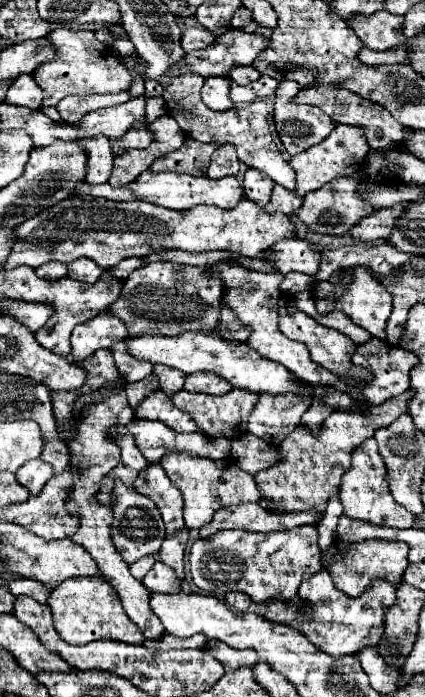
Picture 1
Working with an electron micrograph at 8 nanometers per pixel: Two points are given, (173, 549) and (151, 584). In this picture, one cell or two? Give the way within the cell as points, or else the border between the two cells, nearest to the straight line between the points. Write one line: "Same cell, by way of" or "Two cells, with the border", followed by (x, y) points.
Two cells, with the border (158, 559), (162, 561), (162, 563), (169, 565), (169, 568), (172, 568), (173, 572), (176, 572), (177, 580), (181, 582)

